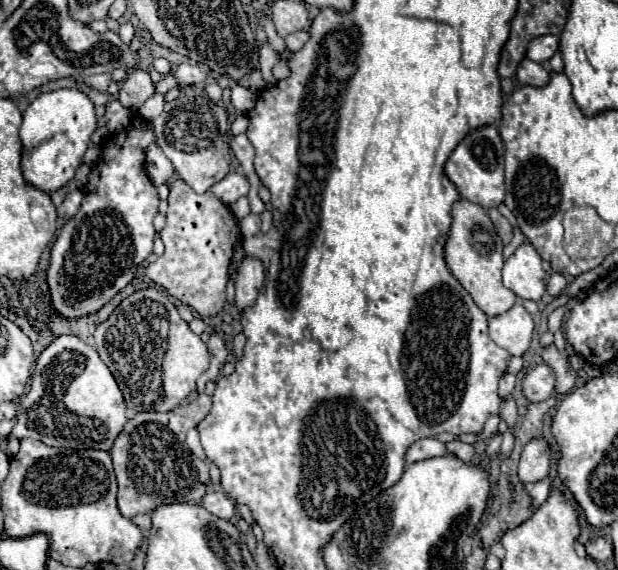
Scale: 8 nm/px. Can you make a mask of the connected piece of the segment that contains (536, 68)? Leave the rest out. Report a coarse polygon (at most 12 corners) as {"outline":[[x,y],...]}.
{"outline":[[525,58],[517,80],[529,86],[547,86],[551,72],[543,64]]}

